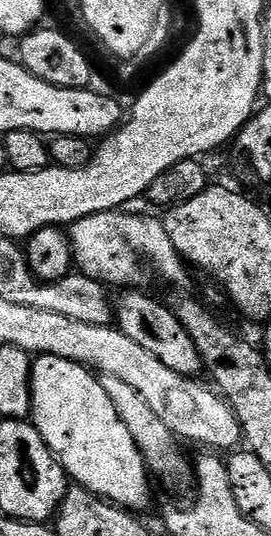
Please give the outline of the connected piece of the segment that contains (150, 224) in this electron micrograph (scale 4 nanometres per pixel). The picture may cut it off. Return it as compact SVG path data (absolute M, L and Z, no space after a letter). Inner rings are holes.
M100 212L84 216L84 220L69 227L70 247L74 249L77 269L111 287L134 288L142 278L143 258L164 281L171 282L174 286L184 285L188 266L176 252L172 240L168 240L165 221L161 217L149 218L146 214L126 213L130 212Z

